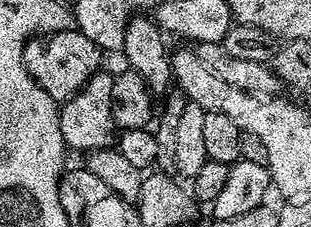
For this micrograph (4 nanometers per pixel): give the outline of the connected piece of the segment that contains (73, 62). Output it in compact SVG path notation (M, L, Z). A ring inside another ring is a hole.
M69 28L55 31L40 40L24 43L24 66L42 89L57 104L63 104L75 96L101 69L102 51L81 30Z

